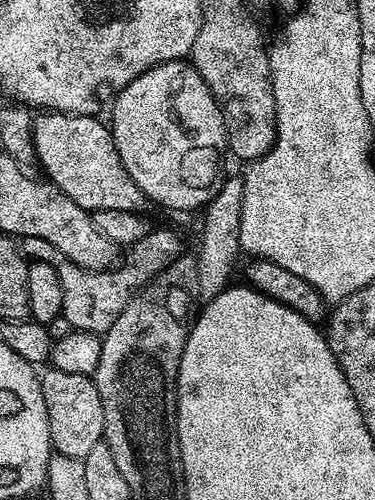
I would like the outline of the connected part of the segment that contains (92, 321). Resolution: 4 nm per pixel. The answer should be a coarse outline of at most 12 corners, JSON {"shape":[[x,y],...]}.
{"shape":[[175,230],[128,246],[125,266],[84,269],[32,239],[32,260],[51,263],[61,315],[105,334],[139,290],[183,253]]}

